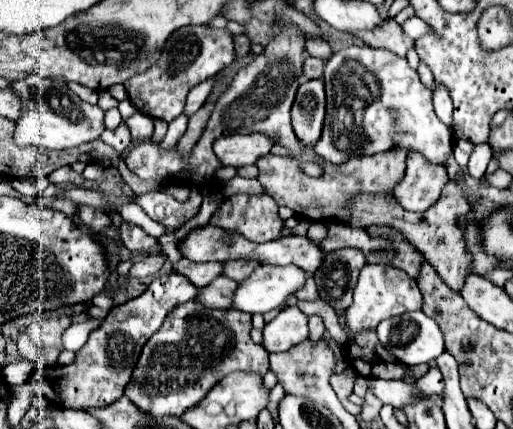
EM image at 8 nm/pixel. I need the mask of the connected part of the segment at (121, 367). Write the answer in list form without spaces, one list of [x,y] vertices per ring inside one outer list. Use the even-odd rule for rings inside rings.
[[[170,272],[154,278],[142,296],[128,300],[126,304],[114,306],[108,312],[102,326],[98,330],[92,330],[88,342],[76,352],[76,362],[64,366],[64,378],[56,382],[48,382],[48,376],[42,380],[42,372],[36,370],[28,382],[32,384],[36,394],[42,394],[42,386],[44,386],[44,394],[58,408],[86,410],[86,408],[102,408],[116,402],[124,394],[124,386],[130,382],[142,346],[162,326],[172,306],[192,300],[196,298],[196,294],[198,288],[186,282],[182,274]]]

